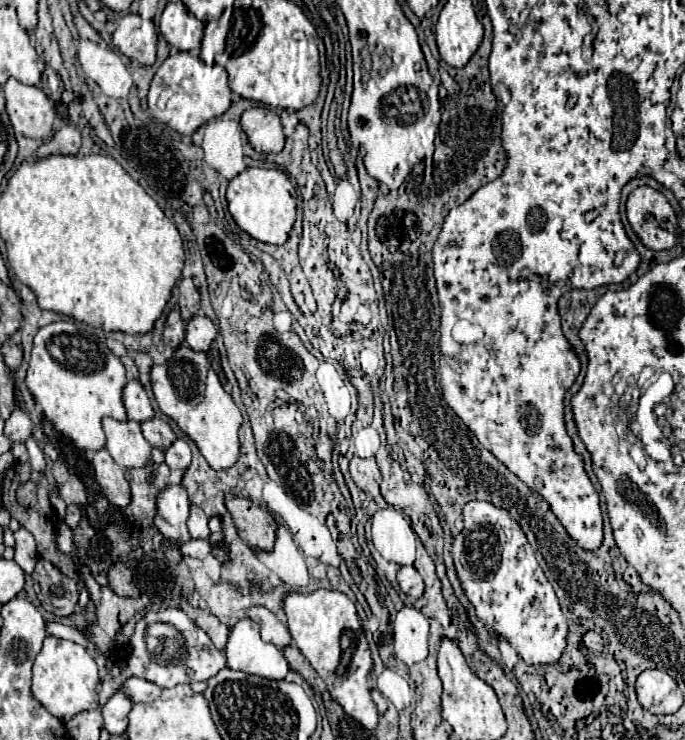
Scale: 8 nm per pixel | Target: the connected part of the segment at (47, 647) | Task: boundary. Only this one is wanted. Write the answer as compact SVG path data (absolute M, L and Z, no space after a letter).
M47 635L43 641L43 649L33 663L33 687L31 689L33 689L33 697L51 715L55 715L61 723L67 723L73 715L99 707L101 679L99 679L97 663L85 647L73 641Z

